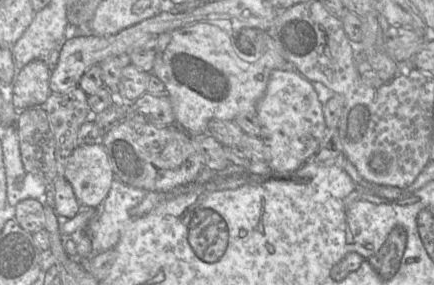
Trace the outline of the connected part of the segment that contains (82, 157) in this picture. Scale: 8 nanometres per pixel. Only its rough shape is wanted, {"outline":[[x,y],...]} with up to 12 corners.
{"outline":[[100,141],[77,146],[63,171],[81,207],[99,207],[114,180]]}

